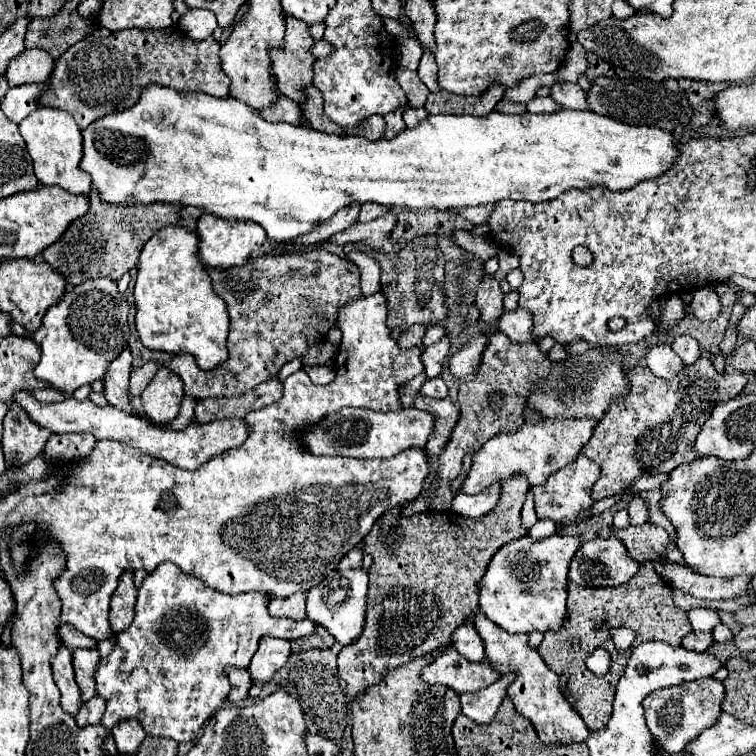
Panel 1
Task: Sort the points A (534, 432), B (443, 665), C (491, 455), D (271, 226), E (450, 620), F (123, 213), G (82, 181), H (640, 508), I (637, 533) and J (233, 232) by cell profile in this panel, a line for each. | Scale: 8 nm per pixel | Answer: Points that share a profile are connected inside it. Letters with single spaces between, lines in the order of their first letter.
A C
B
D
E
F
G
H
I
J

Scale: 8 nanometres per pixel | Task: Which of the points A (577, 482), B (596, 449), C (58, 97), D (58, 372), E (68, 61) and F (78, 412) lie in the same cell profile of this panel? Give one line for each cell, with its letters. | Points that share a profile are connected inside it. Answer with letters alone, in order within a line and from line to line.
A
B
C E
D
F

